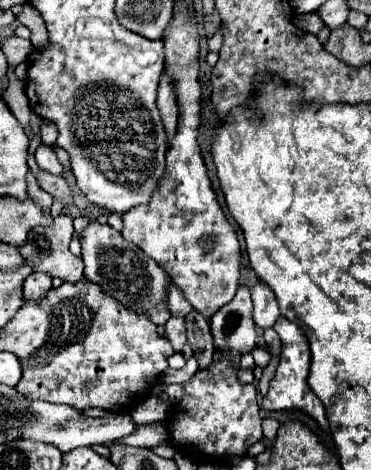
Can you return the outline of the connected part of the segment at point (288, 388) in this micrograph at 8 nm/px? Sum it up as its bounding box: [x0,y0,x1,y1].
[263,318,329,432]

